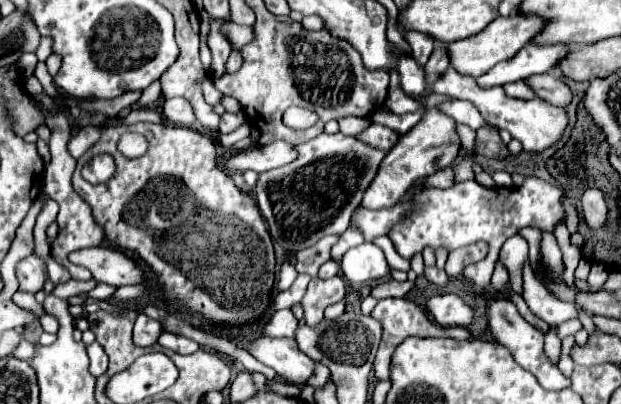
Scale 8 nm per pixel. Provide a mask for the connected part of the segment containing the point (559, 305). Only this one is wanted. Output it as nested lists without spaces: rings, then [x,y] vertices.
[[[528,262],[524,266],[524,294],[522,294],[522,298],[526,300],[528,308],[546,324],[562,324],[564,320],[578,318],[572,302],[560,300],[538,278],[534,278],[534,274],[530,274]]]

